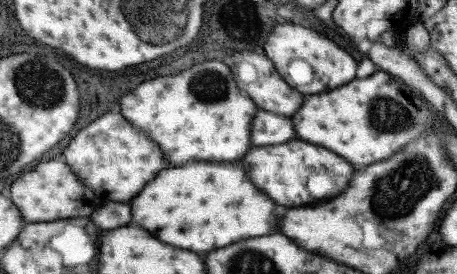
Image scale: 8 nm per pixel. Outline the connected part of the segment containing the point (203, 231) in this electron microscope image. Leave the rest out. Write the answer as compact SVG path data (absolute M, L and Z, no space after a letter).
M202 160L188 165L184 163L184 167L161 169L148 183L148 187L142 187L142 191L130 201L130 213L134 223L140 223L142 229L146 229L158 241L186 251L212 251L212 247L218 249L238 239L268 235L270 231L274 231L278 221L278 215L272 211L274 203L254 189L238 163L204 163Z

